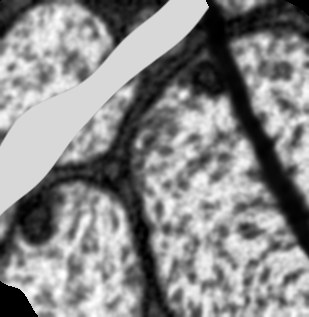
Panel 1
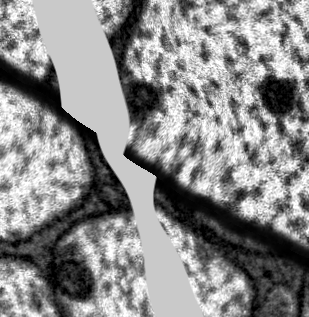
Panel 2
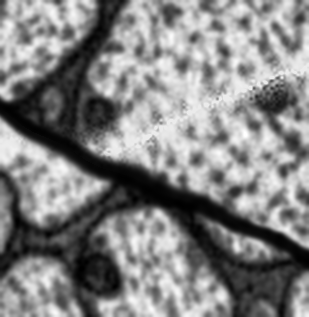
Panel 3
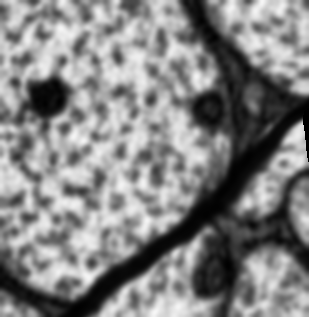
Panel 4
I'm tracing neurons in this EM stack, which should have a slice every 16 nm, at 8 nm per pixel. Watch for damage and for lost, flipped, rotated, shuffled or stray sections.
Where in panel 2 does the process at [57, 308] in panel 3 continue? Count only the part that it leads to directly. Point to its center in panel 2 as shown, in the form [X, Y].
[8, 303]

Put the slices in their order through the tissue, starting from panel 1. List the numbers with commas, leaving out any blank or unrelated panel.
1, 4, 2, 3

